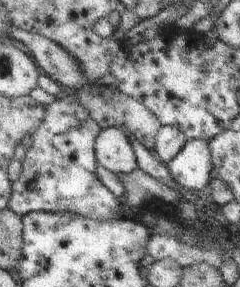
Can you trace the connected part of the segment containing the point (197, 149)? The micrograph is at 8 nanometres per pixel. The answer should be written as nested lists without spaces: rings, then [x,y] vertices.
[[[191,139],[167,166],[171,169],[173,178],[193,194],[210,186],[213,158],[208,141]]]

